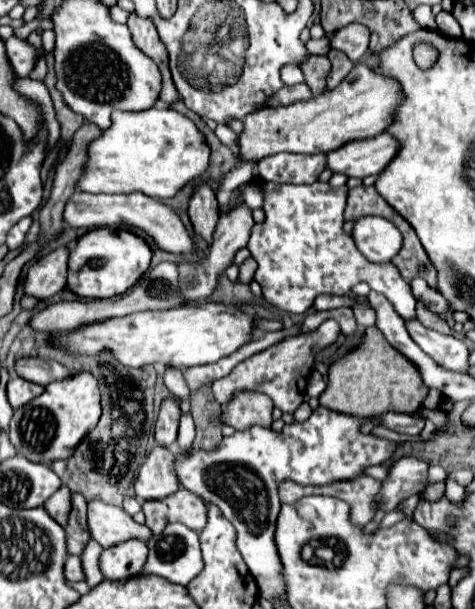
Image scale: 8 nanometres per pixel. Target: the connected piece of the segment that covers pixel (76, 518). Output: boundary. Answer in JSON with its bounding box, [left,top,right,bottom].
[65,493,91,555]

